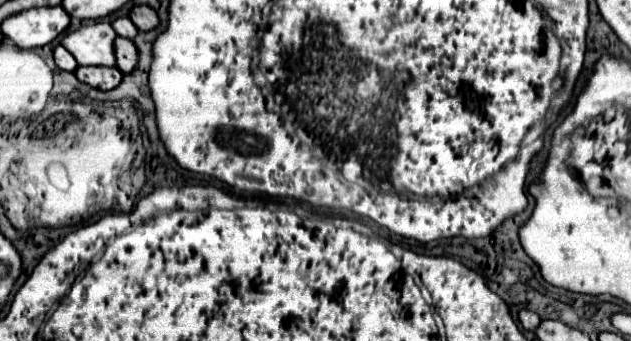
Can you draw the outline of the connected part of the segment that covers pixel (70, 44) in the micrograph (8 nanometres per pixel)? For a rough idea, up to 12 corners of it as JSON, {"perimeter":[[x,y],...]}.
{"perimeter":[[107,19],[67,33],[79,65],[117,67],[117,33]]}

